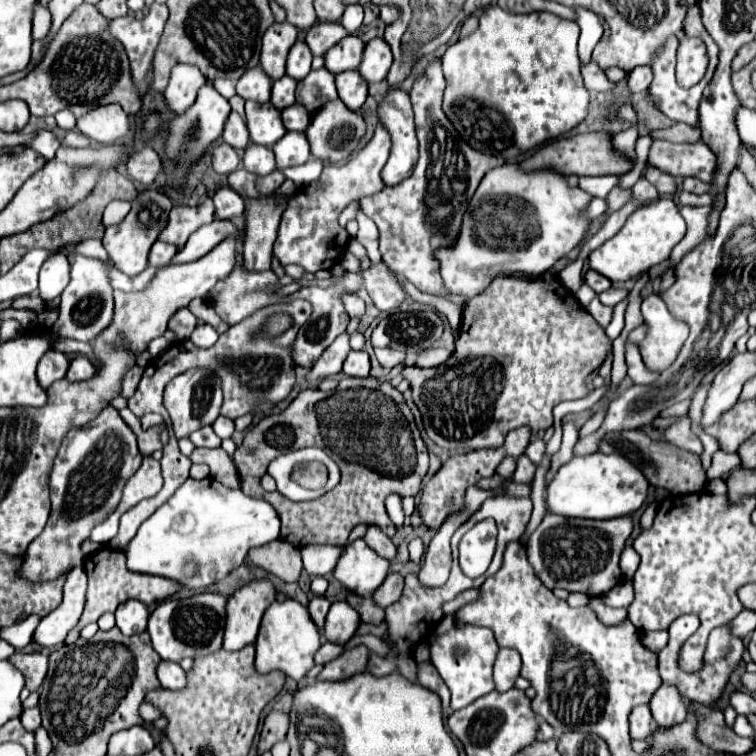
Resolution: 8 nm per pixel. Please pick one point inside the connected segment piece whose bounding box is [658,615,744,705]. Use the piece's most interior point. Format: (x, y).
(723, 654)

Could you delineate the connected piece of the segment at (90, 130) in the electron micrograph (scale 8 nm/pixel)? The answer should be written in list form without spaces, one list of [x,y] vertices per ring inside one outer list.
[[[112,103],[88,111],[84,117],[78,119],[76,127],[88,139],[110,145],[130,131],[130,119],[120,105]]]

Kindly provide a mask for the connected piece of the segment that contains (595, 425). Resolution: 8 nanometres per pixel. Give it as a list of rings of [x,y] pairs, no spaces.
[[[602,409],[602,411],[598,411],[592,419],[588,419],[588,421],[582,425],[582,429],[580,429],[580,433],[578,433],[578,439],[582,439],[582,437],[586,437],[586,435],[596,433],[596,431],[600,429],[602,421],[604,421],[604,415],[606,415],[606,411]]]

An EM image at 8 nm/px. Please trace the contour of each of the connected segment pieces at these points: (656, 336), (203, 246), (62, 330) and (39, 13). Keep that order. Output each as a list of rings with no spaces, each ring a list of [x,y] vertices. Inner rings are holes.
[[[650,295],[642,301],[642,317],[644,323],[648,323],[648,335],[640,343],[642,361],[650,371],[662,373],[678,357],[688,329],[682,321],[670,317],[666,303],[658,295]]]
[[[212,221],[210,225],[204,225],[202,229],[194,231],[188,239],[188,243],[174,255],[172,263],[186,263],[204,257],[208,251],[212,251],[220,241],[226,237],[238,237],[238,229],[232,221]]]
[[[74,257],[72,279],[62,293],[60,317],[56,321],[56,333],[60,337],[90,343],[94,337],[98,337],[98,333],[102,333],[102,329],[106,329],[106,325],[110,325],[114,299],[112,299],[110,279],[106,277],[106,269],[110,269],[108,263],[92,261],[90,257]]]
[[[36,3],[34,17],[32,17],[32,37],[42,39],[42,37],[46,37],[48,29],[50,29],[50,11],[46,7],[42,7],[40,3]]]

